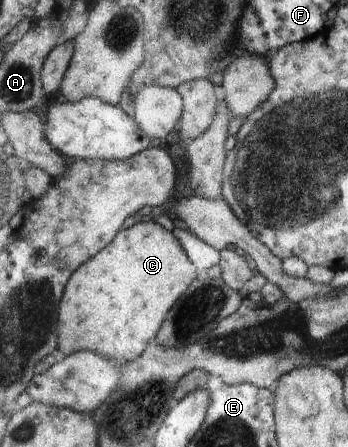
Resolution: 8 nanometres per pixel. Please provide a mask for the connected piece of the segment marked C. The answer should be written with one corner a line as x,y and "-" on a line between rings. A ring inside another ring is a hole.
153,221
131,222
124,230
119,230
114,240
107,250
101,250
95,258
79,266
67,282
62,294
63,310
59,310
58,315
58,350
65,357
83,350
123,363
133,361
147,350
147,342
161,327
169,308
193,283
196,267
187,260
179,240
159,224
153,224

